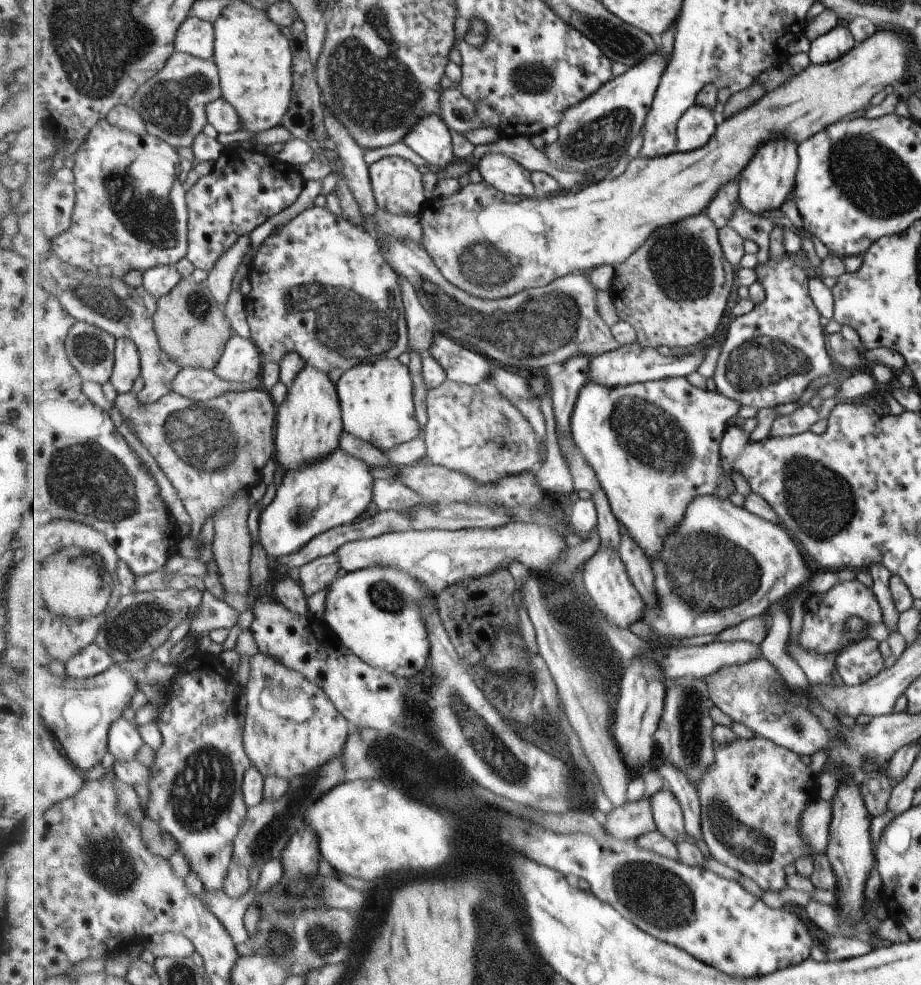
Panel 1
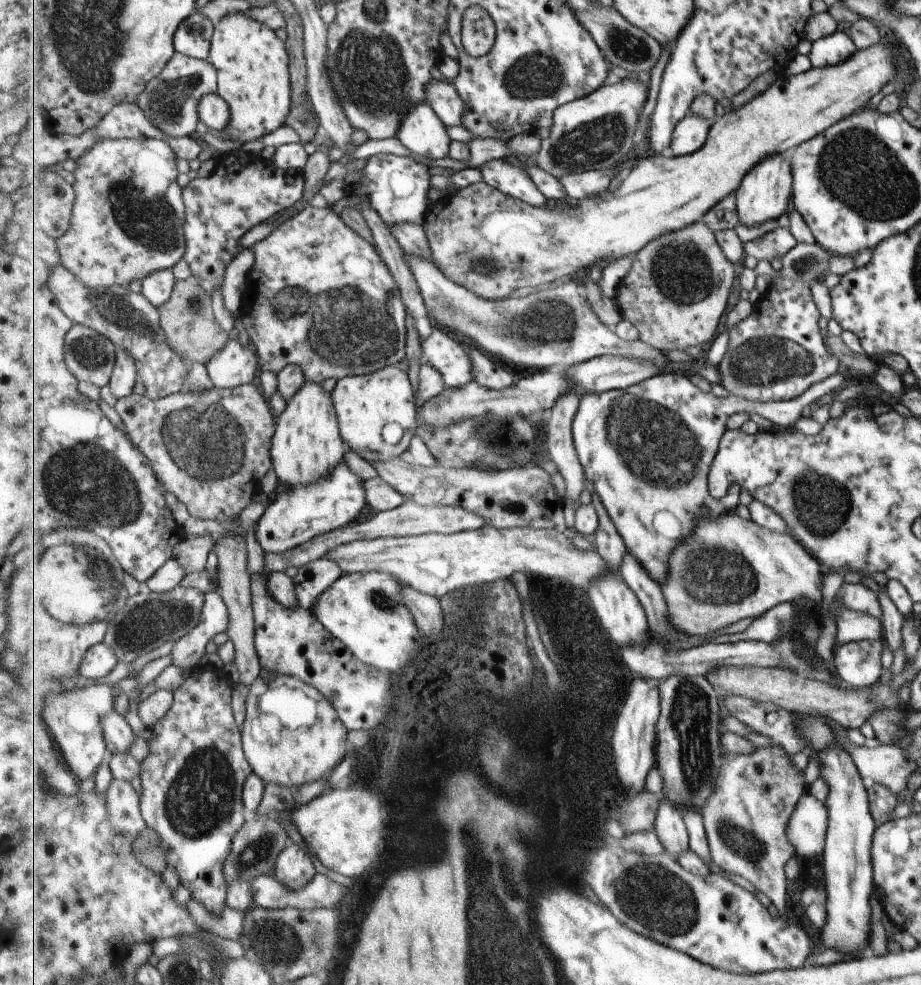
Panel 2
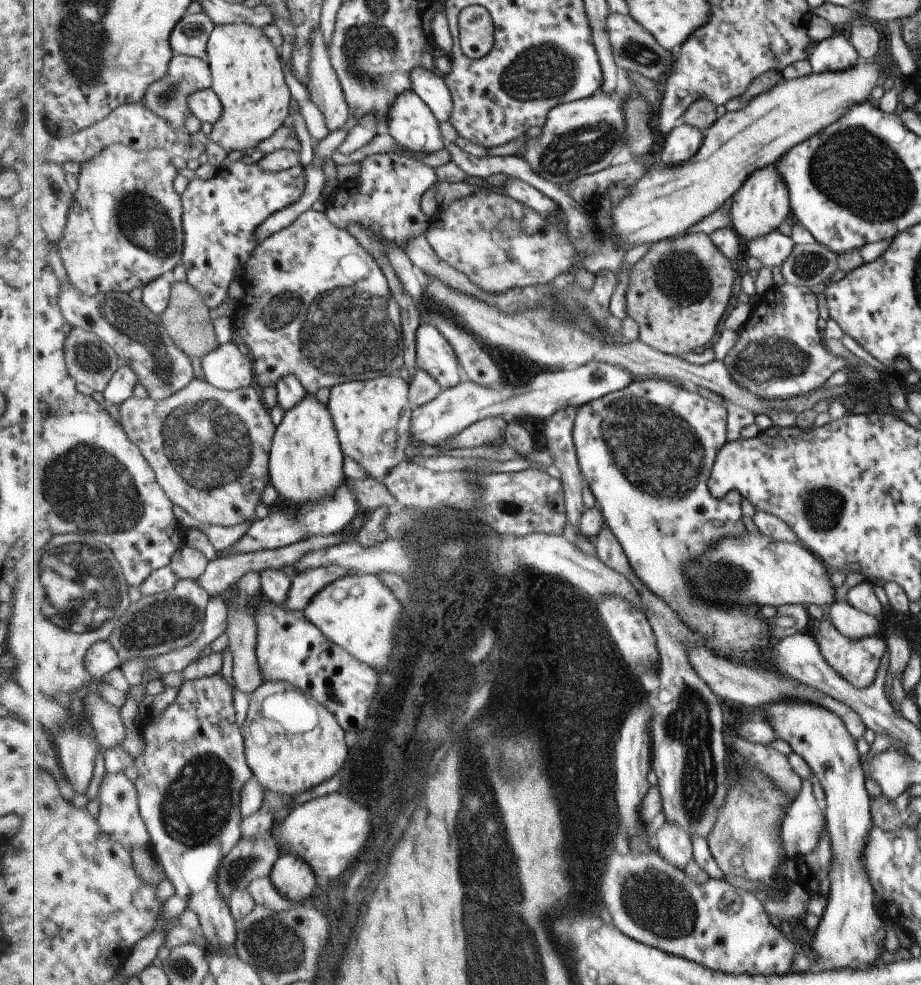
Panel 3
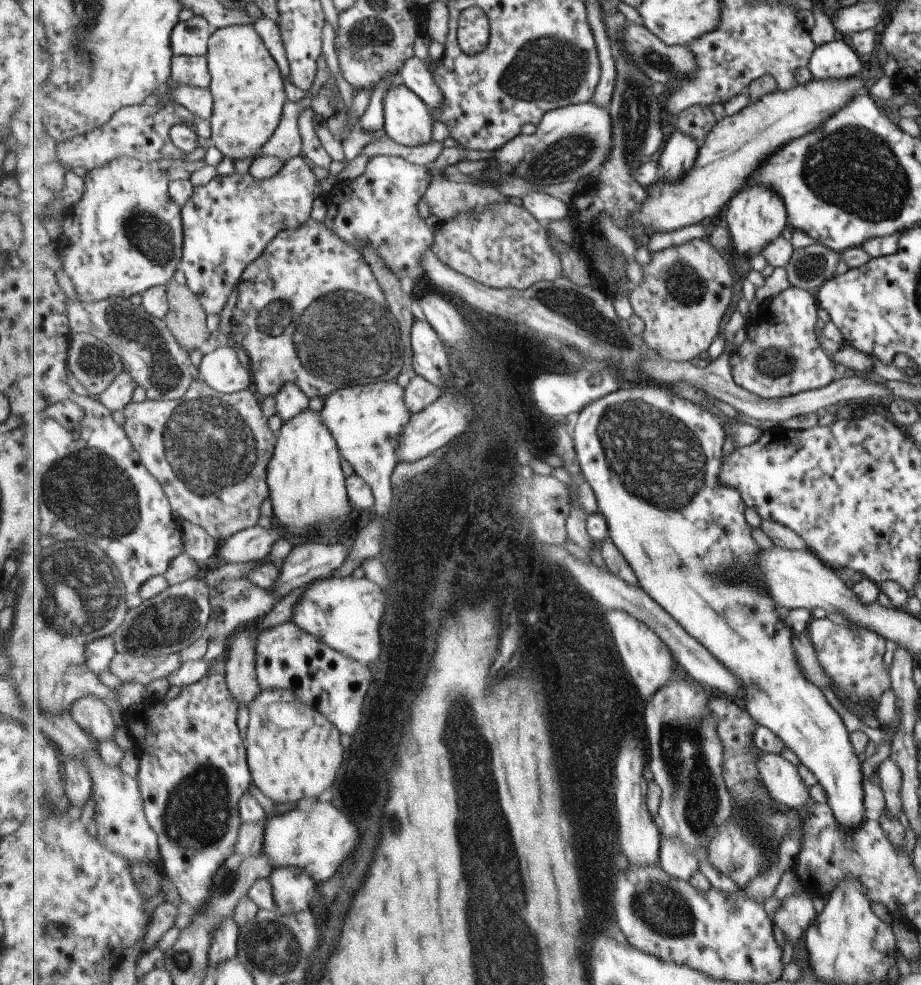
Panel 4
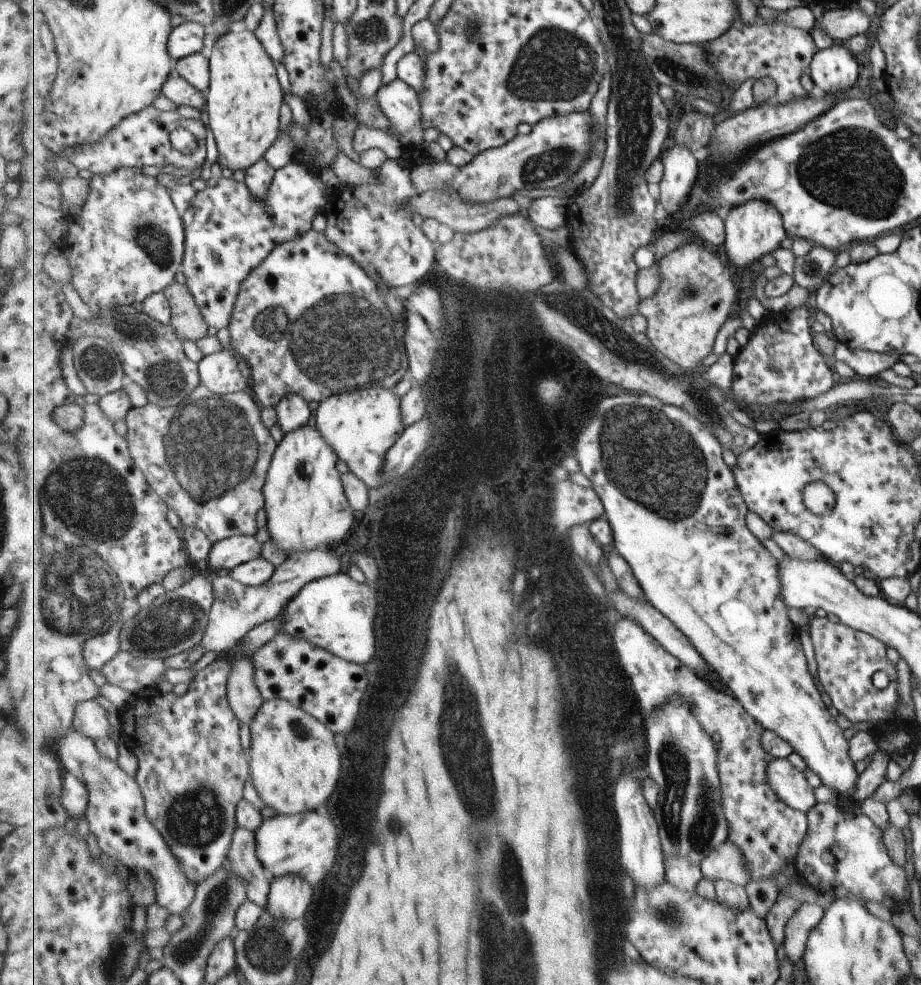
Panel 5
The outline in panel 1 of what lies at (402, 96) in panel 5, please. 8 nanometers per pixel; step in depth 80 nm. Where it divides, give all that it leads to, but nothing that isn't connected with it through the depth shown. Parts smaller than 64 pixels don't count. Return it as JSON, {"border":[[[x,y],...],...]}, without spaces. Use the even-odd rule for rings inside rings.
{"border":[[[437,113],[420,118],[404,138],[406,146],[431,165],[446,167],[457,159],[450,126]]]}

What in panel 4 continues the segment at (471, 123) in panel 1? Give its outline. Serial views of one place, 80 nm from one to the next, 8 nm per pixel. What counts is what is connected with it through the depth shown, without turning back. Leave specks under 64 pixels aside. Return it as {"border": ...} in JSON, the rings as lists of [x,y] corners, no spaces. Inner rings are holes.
{"border":[[[413,55],[399,67],[398,74],[400,75],[401,82],[405,83],[408,87],[411,87],[411,90],[414,90],[430,106],[431,110],[442,109],[444,94],[441,92],[438,82],[435,80],[433,73],[427,66],[427,60]]]}

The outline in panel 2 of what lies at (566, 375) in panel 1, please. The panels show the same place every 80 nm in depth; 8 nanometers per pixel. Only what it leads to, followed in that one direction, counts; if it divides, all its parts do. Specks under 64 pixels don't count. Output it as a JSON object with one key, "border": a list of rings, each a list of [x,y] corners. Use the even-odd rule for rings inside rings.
{"border":[[[577,393],[563,395],[550,410],[552,415],[545,434],[545,444],[547,446],[545,446],[544,452],[544,456],[553,460],[557,466],[557,470],[565,477],[565,498],[573,502],[576,510],[582,505],[581,494],[583,494],[583,490],[586,488],[586,474],[574,443],[574,434],[572,431],[574,418],[580,405],[580,396]]]}

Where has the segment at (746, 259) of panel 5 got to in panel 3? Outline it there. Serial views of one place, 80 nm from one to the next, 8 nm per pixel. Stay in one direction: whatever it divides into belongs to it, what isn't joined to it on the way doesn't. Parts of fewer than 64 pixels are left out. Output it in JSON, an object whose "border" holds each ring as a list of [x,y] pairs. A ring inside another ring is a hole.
{"border":[[[776,163],[751,174],[742,190],[735,194],[730,215],[732,229],[738,232],[745,246],[746,242],[774,233],[783,222],[791,222],[790,187],[783,180],[783,174],[779,174],[779,166]]]}

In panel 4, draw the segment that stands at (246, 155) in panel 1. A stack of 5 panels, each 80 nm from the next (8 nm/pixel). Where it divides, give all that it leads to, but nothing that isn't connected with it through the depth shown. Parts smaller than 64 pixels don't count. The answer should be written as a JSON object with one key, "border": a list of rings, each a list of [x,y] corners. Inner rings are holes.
{"border":[[[295,157],[284,164],[279,174],[267,180],[255,180],[251,172],[217,176],[207,185],[194,185],[192,196],[182,208],[184,224],[184,254],[181,270],[187,285],[198,295],[199,301],[208,314],[220,315],[229,296],[238,290],[243,272],[255,262],[279,233],[290,229],[301,229],[311,220],[313,202],[320,198],[325,201],[330,192],[324,192],[321,182],[315,178],[311,166],[303,157]]]}

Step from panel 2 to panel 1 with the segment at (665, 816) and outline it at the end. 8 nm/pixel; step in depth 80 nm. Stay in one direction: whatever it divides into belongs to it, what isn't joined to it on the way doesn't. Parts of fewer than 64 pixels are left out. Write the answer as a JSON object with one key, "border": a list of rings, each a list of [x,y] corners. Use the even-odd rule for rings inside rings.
{"border":[[[663,790],[652,796],[652,803],[658,830],[677,846],[684,843],[688,832],[679,799],[671,790]]]}

